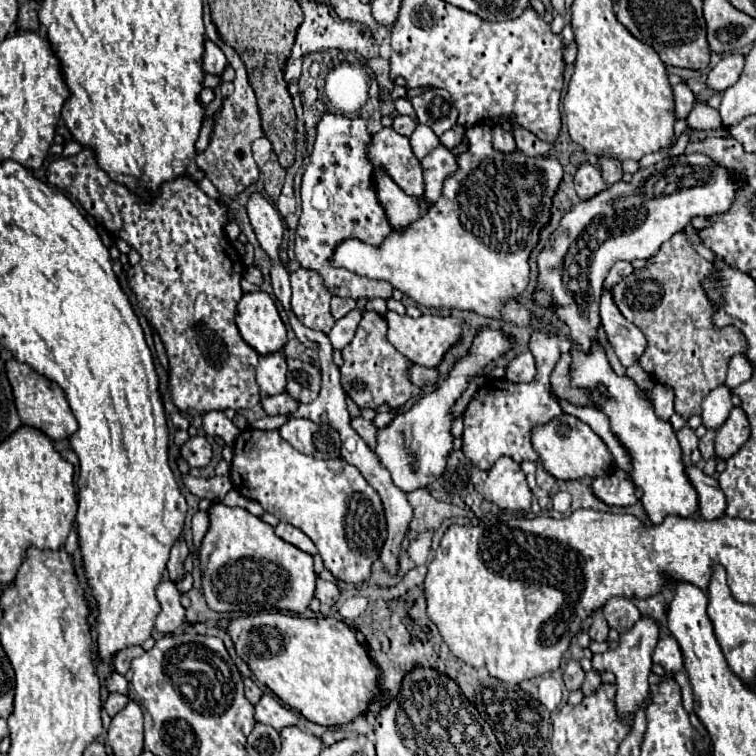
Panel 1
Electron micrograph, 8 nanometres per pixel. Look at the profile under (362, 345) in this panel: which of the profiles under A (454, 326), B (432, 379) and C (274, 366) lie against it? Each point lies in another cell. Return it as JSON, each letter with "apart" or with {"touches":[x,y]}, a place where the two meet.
{"A":{"touches":[394,346]},"B":{"touches":[410,377]},"C":"apart"}

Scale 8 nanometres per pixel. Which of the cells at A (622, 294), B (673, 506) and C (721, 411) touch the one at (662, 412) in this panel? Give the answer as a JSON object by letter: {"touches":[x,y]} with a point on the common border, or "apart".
{"A":{"touches":[672,390]},"B":{"touches":[654,409]},"C":"apart"}

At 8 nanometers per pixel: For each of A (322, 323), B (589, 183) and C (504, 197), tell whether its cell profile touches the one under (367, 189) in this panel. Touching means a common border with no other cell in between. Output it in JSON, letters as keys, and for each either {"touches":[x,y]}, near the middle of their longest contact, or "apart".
{"A":{"touches":[321,279]},"B":"apart","C":{"touches":[355,272]}}

